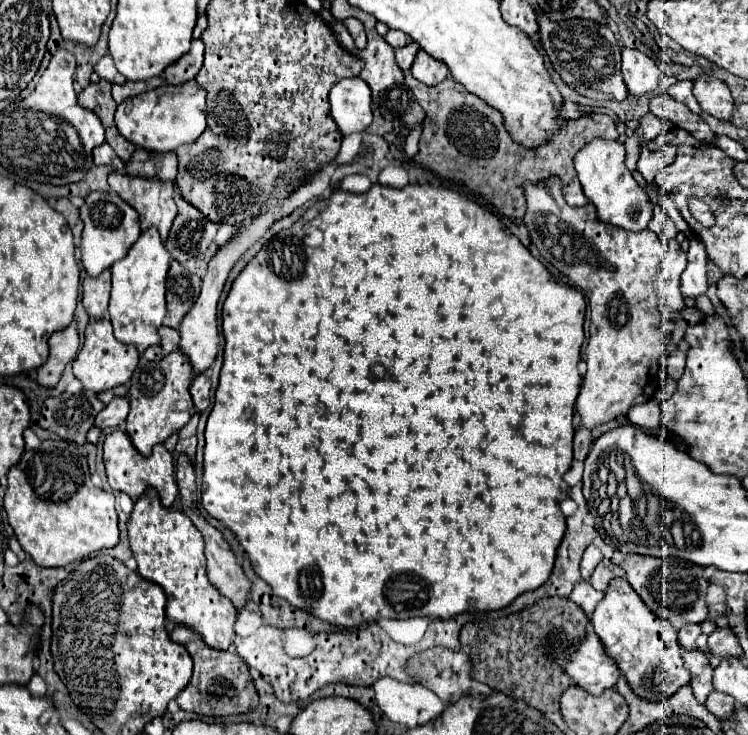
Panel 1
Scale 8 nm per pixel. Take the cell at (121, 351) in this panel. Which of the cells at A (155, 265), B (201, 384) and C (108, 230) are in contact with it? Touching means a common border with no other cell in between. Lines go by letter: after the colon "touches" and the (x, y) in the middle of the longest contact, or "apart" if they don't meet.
A: touches (115, 336)
B: apart
C: apart

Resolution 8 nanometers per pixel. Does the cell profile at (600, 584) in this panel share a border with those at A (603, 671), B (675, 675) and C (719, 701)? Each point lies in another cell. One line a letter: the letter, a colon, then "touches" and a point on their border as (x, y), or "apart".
A: apart
B: touches (612, 579)
C: apart

